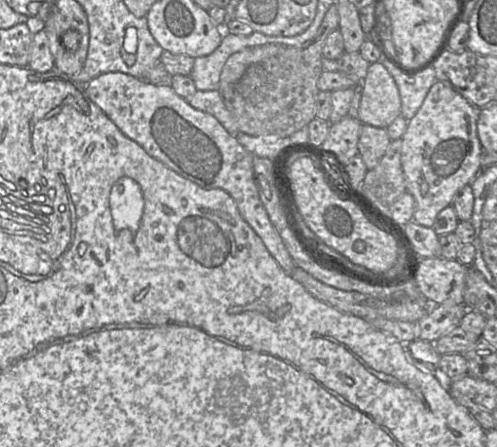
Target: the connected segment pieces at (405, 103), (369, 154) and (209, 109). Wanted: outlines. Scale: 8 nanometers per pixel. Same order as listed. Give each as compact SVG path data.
M383 52L383 58L387 58L399 69L387 69L393 77L401 99L400 116L411 119L422 105L431 86L437 81L435 70L428 67L421 71L411 71L398 64L395 57Z
M362 124L358 140L358 155L368 170L374 168L392 140L385 128Z
M196 91L190 98L185 99L193 108L215 117L223 128L232 136L238 135L238 127L227 110L221 93L217 91Z

